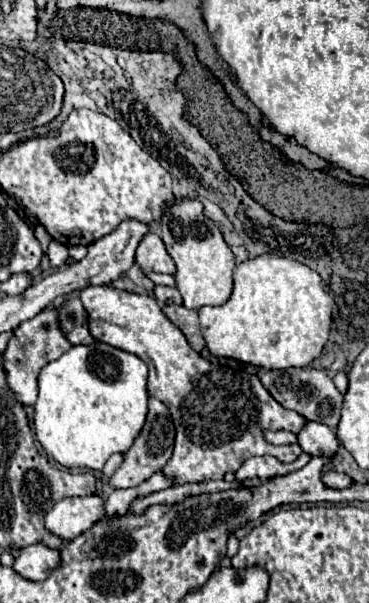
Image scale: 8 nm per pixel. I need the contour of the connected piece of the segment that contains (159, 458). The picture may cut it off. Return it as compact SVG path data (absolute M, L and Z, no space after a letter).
M151 396L149 398L147 422L145 422L141 434L137 436L135 444L125 452L123 464L109 478L109 486L111 488L135 488L135 486L139 486L141 482L145 482L147 478L151 478L153 474L157 474L165 468L165 464L173 456L173 446L175 446L175 428L173 428L173 422L171 422L171 414L161 400Z

